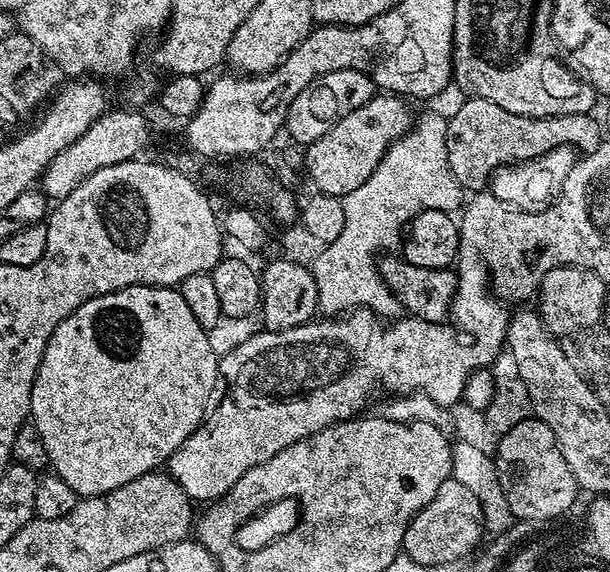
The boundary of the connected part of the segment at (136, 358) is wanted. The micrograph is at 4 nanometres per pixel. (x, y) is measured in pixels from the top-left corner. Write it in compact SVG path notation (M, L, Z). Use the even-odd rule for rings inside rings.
M132 285L114 293L91 299L83 303L51 335L47 343L47 351L43 351L43 359L39 363L39 371L31 387L31 403L29 416L31 424L43 438L43 447L47 447L49 464L52 472L77 493L78 498L101 497L104 493L115 491L115 487L123 487L123 483L131 483L131 479L139 479L145 473L160 470L168 462L170 455L189 438L207 416L211 400L209 396L219 381L219 357L213 354L213 345L209 342L210 334L191 315L191 307L187 307L187 299L183 299L180 288L163 285Z

